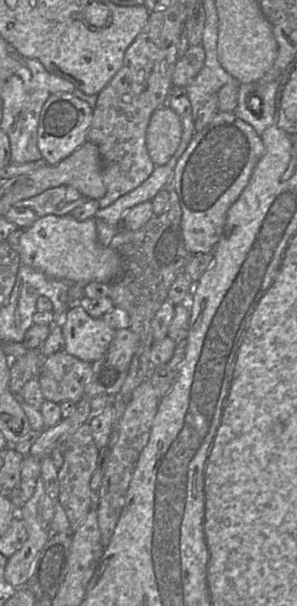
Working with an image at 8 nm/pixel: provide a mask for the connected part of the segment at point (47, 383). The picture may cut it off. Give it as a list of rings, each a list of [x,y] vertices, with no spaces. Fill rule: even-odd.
[[[62,351],[42,360],[38,381],[45,400],[78,403],[85,396],[84,386],[90,376],[91,363]]]

